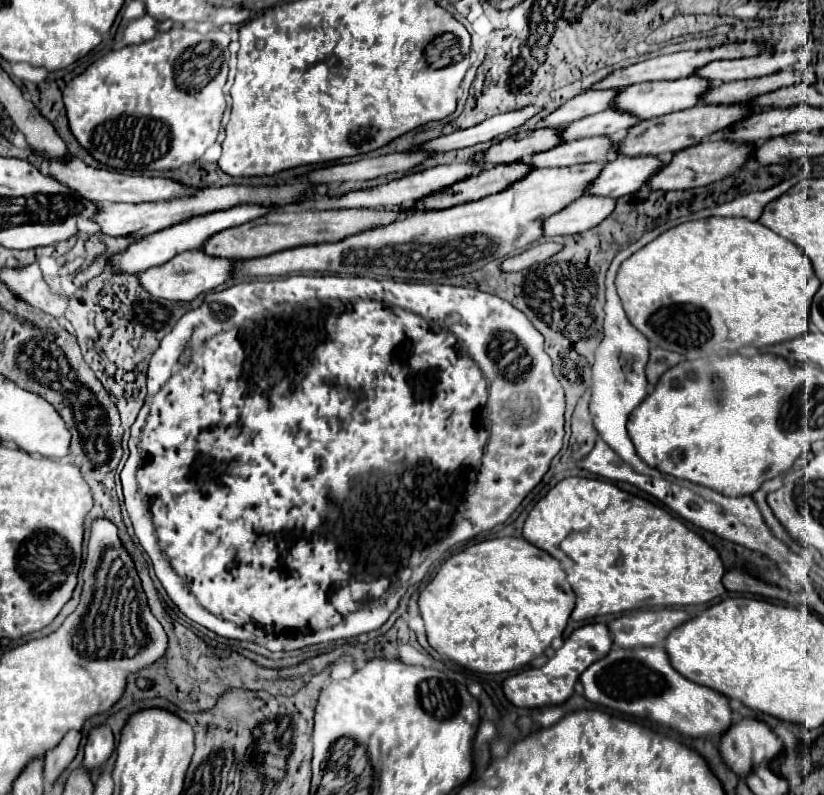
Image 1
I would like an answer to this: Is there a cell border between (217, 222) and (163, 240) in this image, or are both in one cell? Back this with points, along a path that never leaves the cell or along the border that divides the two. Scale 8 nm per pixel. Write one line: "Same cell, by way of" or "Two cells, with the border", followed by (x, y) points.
Same cell, by way of (190, 233)

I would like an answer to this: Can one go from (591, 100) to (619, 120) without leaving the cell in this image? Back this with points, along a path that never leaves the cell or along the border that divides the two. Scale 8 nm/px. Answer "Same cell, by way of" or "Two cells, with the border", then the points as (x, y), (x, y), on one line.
Two cells, with the border (562, 127), (570, 125), (570, 123), (573, 123), (574, 121), (579, 121), (584, 117), (595, 115), (596, 113), (605, 111), (606, 109), (612, 107)

